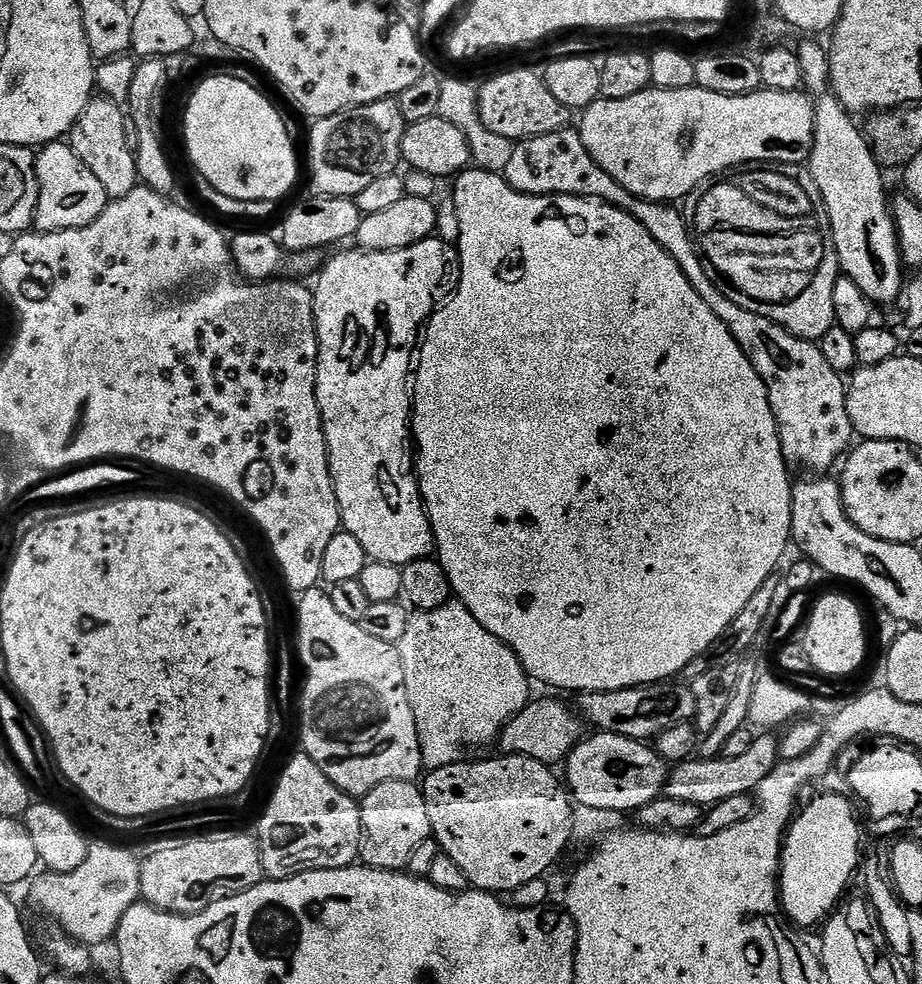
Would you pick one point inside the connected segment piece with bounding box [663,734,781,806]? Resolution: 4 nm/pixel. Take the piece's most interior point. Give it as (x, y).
(705, 782)

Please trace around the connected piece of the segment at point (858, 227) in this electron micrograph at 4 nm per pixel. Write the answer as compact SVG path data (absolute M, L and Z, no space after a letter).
M804 38L800 45L795 45L794 51L798 58L798 66L802 66L802 88L814 100L814 138L812 139L812 152L806 161L806 172L818 186L828 211L828 221L832 227L834 246L838 254L838 262L843 275L850 278L866 294L866 298L873 305L892 304L896 299L901 299L906 288L904 280L905 265L900 258L900 243L896 233L896 224L892 220L890 195L884 189L884 176L882 165L876 159L872 145L868 143L867 135L855 124L853 113L844 107L844 103L831 91L832 79L830 78L830 58L828 48L820 45L816 38Z

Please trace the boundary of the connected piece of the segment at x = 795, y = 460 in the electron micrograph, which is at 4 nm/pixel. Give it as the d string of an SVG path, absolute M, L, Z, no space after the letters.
M572 126L559 128L557 132L542 134L538 138L519 141L513 147L510 162L504 168L502 175L508 181L508 185L519 192L525 192L531 196L589 196L595 200L604 200L608 204L622 209L623 212L629 212L635 220L642 222L642 226L646 226L646 230L650 230L654 242L658 242L658 246L662 246L662 250L666 250L670 254L670 258L674 258L674 262L678 262L682 274L686 274L686 278L690 282L690 286L694 286L698 298L702 298L702 302L706 302L706 306L710 306L713 314L722 318L726 330L730 330L730 334L734 334L738 346L742 346L746 358L750 358L754 370L758 370L758 374L766 386L766 394L770 398L770 410L776 419L785 462L793 469L805 468L808 471L805 473L808 474L828 474L831 473L828 471L832 467L834 467L833 469L837 467L838 461L849 451L854 440L848 413L848 393L841 373L835 372L826 363L826 358L822 358L822 350L813 341L799 340L797 336L790 334L770 318L762 318L762 314L754 314L750 310L742 310L742 306L730 302L730 298L726 298L726 294L722 294L722 290L718 290L718 286L714 286L714 282L710 282L700 261L700 256L696 253L693 229L690 227L685 213L676 209L679 207L659 200L639 200L634 194L630 194L630 190L618 186L618 182L614 182L614 178L610 178L610 174L606 174L602 170L602 166L598 166L598 162L594 162L594 158L590 158L579 131Z

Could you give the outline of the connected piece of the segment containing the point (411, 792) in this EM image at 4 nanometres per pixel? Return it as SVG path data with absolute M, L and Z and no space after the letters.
M391 780L382 782L382 786L374 786L359 801L360 813L362 814L362 826L364 827L364 843L360 845L360 860L367 867L398 872L407 869L414 850L422 846L422 842L433 839L432 827L430 826L430 814L426 814L426 802L419 783L411 780Z

